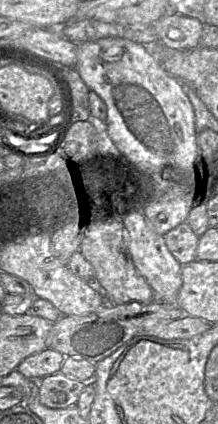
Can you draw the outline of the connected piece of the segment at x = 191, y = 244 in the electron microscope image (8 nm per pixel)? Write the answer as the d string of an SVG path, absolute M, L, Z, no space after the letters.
M186 221L164 235L169 251L181 265L197 260L199 238Z

